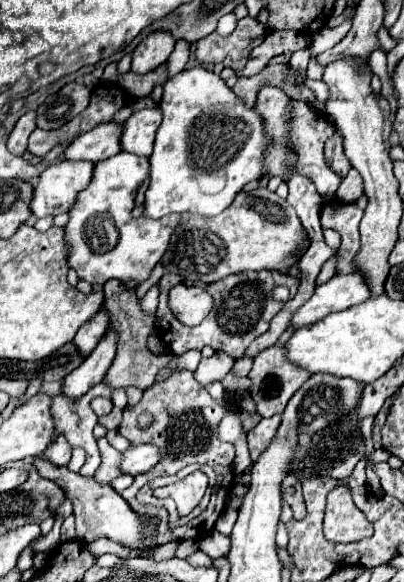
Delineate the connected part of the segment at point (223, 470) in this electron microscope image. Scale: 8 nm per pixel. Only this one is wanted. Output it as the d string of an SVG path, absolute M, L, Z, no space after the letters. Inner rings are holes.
M174 371L170 375L170 379L162 381L162 383L154 383L142 397L142 401L134 407L126 407L124 409L124 419L118 427L118 433L124 435L132 445L140 445L140 443L150 443L150 445L158 445L160 451L170 457L174 455L174 463L158 463L156 467L152 467L152 471L148 473L148 479L146 479L146 473L142 479L134 479L134 483L122 491L120 495L126 499L126 503L130 503L132 511L136 511L136 493L138 489L146 483L146 481L152 481L154 477L160 477L160 475L174 475L178 473L178 469L190 465L190 463L208 463L214 471L216 471L216 477L218 477L218 483L212 491L212 499L208 503L208 507L196 517L192 519L188 529L190 533L194 531L196 537L206 537L218 515L222 515L222 511L226 509L226 499L228 495L232 493L232 483L234 483L234 473L232 473L232 461L234 461L234 447L232 443L224 443L218 439L218 423L220 419L224 417L224 407L216 405L210 397L210 393L200 385L196 383L194 379L194 373L192 371ZM144 411L150 411L154 415L154 425L146 431L138 429L136 421L138 421L138 415L144 413ZM200 533L200 535L198 535Z

